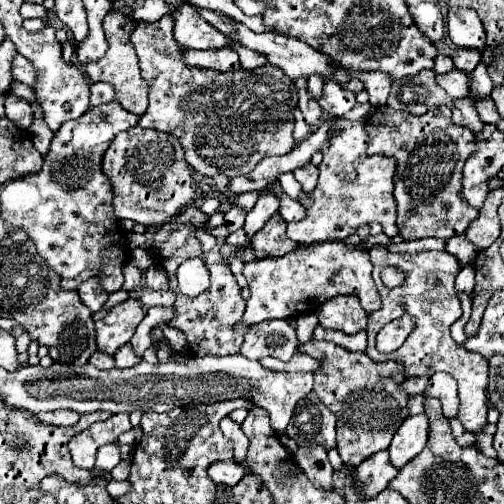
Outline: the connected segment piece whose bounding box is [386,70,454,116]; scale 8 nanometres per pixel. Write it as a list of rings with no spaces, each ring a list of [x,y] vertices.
[[[422,70],[416,76],[404,76],[398,82],[392,82],[392,90],[386,104],[390,108],[420,116],[434,106],[448,106],[452,100],[454,98],[450,98],[436,84],[436,74],[432,70]]]

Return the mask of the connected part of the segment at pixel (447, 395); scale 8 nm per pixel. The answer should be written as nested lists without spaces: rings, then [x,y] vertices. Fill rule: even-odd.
[[[436,372],[426,386],[426,396],[438,398],[442,402],[442,410],[446,418],[454,418],[460,408],[460,398],[458,398],[458,386],[456,380],[450,374]]]

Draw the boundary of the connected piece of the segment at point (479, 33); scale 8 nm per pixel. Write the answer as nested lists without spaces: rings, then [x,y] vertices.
[[[450,8],[448,10],[448,34],[458,48],[470,48],[484,52],[486,32],[472,8]]]

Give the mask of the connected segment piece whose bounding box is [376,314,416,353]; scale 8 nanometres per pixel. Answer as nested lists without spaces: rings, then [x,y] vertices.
[[[404,314],[402,318],[392,321],[380,330],[376,337],[376,348],[379,352],[390,353],[404,344],[408,334],[414,330],[416,322],[412,316]]]

